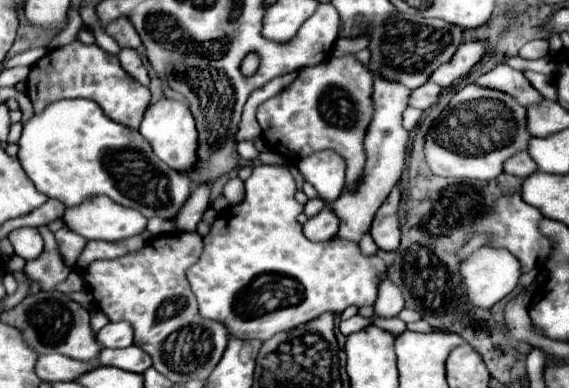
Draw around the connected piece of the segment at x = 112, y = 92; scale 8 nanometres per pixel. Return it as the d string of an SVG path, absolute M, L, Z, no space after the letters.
M79 41L47 51L47 55L43 55L31 65L31 73L27 79L27 95L33 103L35 113L41 113L49 103L59 99L85 97L101 105L107 117L131 129L139 129L141 117L151 99L149 89L129 77L129 73L123 71L115 55L105 53L99 45L83 45Z

